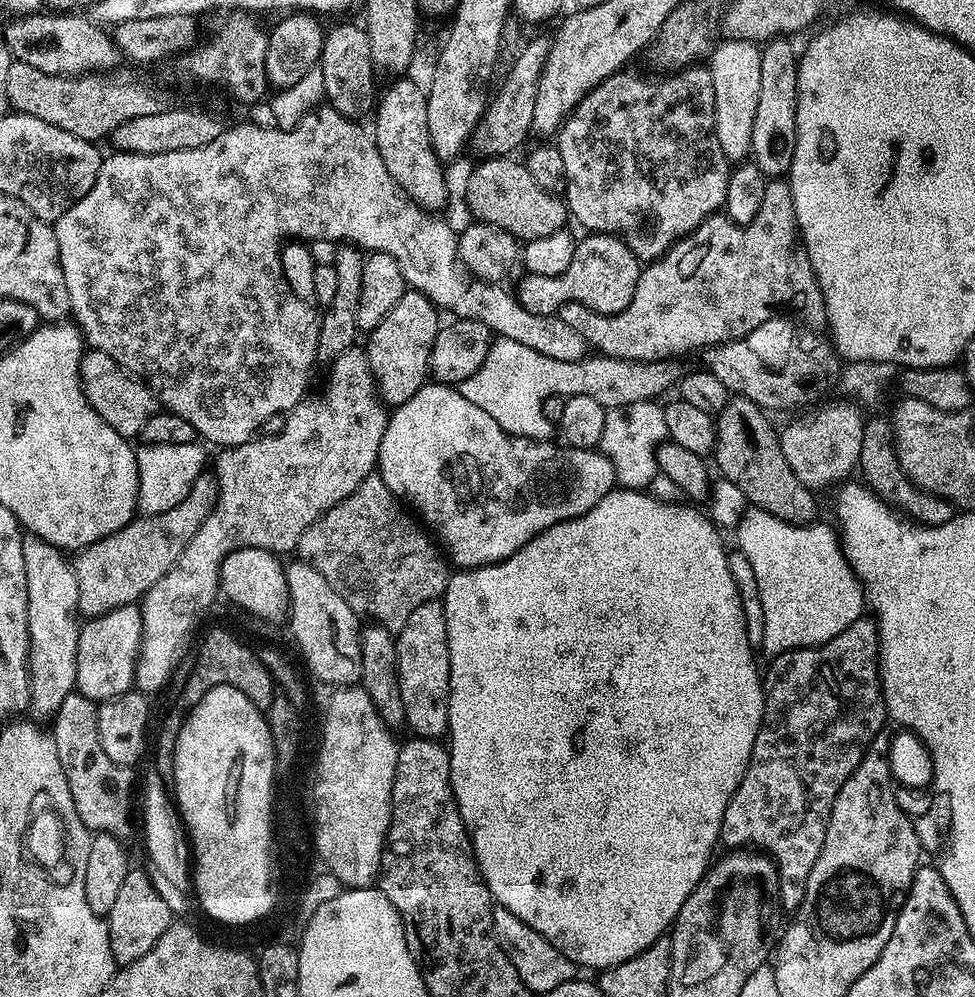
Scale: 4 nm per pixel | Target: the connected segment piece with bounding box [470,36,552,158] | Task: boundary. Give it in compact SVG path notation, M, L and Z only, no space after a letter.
M536 36L520 52L516 65L508 72L504 85L496 97L491 97L485 107L480 125L476 128L470 141L471 147L477 148L484 158L504 158L512 152L532 132L534 122L534 98L538 94L540 75L546 66L546 58L550 54L552 40L549 37Z

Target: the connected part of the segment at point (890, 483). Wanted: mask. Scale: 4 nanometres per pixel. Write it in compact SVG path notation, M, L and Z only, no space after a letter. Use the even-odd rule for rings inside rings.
M880 416L867 421L864 425L862 438L862 454L860 455L859 471L864 471L863 483L871 488L880 499L886 501L897 513L911 518L917 524L924 524L928 528L942 526L942 522L950 522L958 515L958 508L946 497L926 492L912 483L906 472L900 468L896 457L896 445L893 443L891 423Z

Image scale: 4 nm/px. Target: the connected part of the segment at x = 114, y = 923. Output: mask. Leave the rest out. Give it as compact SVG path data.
M136 866L129 867L126 882L122 882L122 890L118 890L118 898L114 898L114 906L106 914L112 953L117 965L127 966L150 954L150 950L158 946L158 940L174 923L173 912L161 894L158 894L152 879L148 872L146 874Z

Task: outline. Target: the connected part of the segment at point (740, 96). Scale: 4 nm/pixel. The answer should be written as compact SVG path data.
M728 38L723 42L713 47L706 61L714 86L718 146L722 146L722 154L728 161L744 162L752 155L754 114L758 110L758 93L762 83L762 58L760 48L751 40Z

